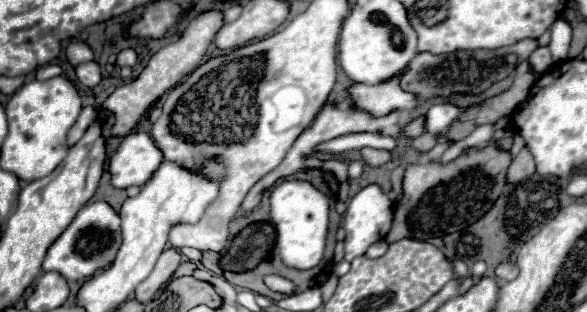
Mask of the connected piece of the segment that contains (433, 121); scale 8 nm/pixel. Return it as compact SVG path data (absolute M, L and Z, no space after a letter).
M435 104L429 108L427 116L425 116L425 128L429 132L437 132L441 134L439 142L445 142L447 136L445 136L445 130L449 128L449 124L461 114L461 108L453 106L453 104Z

